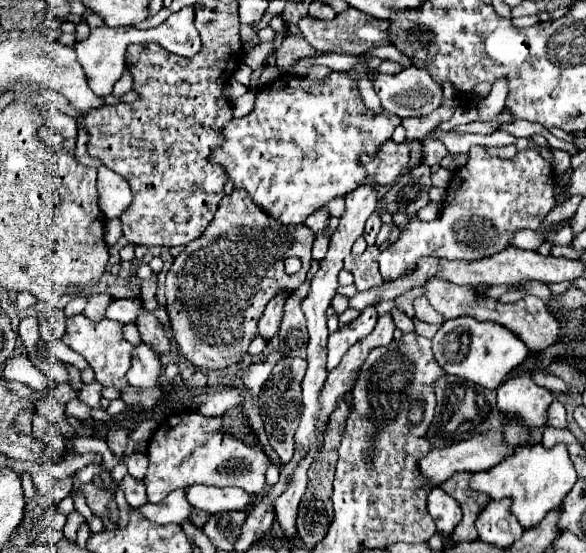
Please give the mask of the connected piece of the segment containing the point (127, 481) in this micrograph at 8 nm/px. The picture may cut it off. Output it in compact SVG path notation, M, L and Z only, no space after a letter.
M126 474L126 478L120 482L120 488L124 490L126 494L126 502L132 506L132 508L140 508L142 504L146 504L146 488L140 480L134 480L130 474Z

